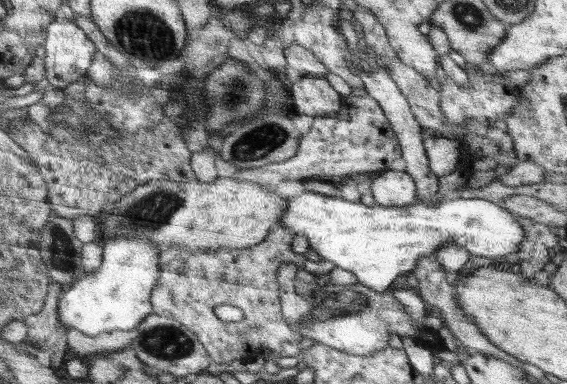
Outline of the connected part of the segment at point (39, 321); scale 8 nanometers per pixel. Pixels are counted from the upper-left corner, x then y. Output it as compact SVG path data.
M53 282L49 287L49 296L42 310L23 318L28 328L28 341L39 351L49 354L50 367L61 368L66 358L66 327L58 319L58 300L66 287Z

